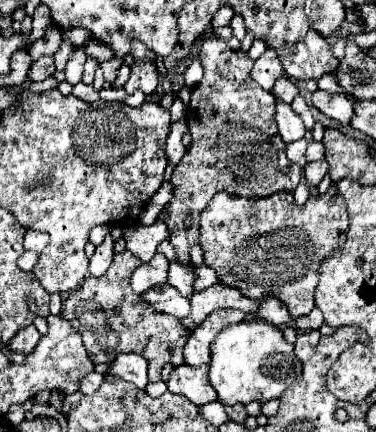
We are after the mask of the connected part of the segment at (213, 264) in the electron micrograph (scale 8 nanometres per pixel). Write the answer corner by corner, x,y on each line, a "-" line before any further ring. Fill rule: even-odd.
330,186
326,194
310,196
304,206
296,206
290,192
276,192
274,204
268,198
240,198
226,192
216,194
200,218
200,246
204,262
220,276
220,280
232,288
238,288
244,296
262,300
266,296
278,298
292,318
304,316
314,308
314,288
318,284
322,260
344,242
348,230
348,214
344,198
336,186

